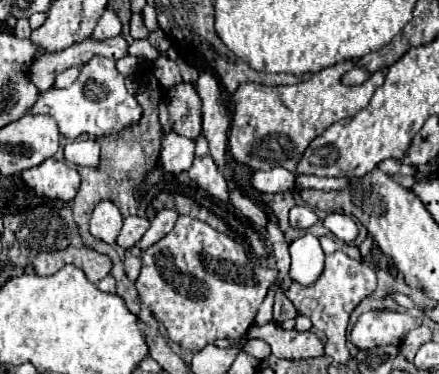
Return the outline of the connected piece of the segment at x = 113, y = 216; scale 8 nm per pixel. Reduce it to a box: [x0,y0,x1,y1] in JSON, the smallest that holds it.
[91,200,123,244]

